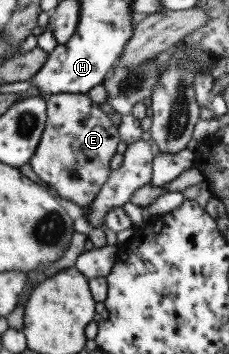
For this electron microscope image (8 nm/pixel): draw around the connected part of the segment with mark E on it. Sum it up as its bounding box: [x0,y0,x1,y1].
[30,93,121,209]

